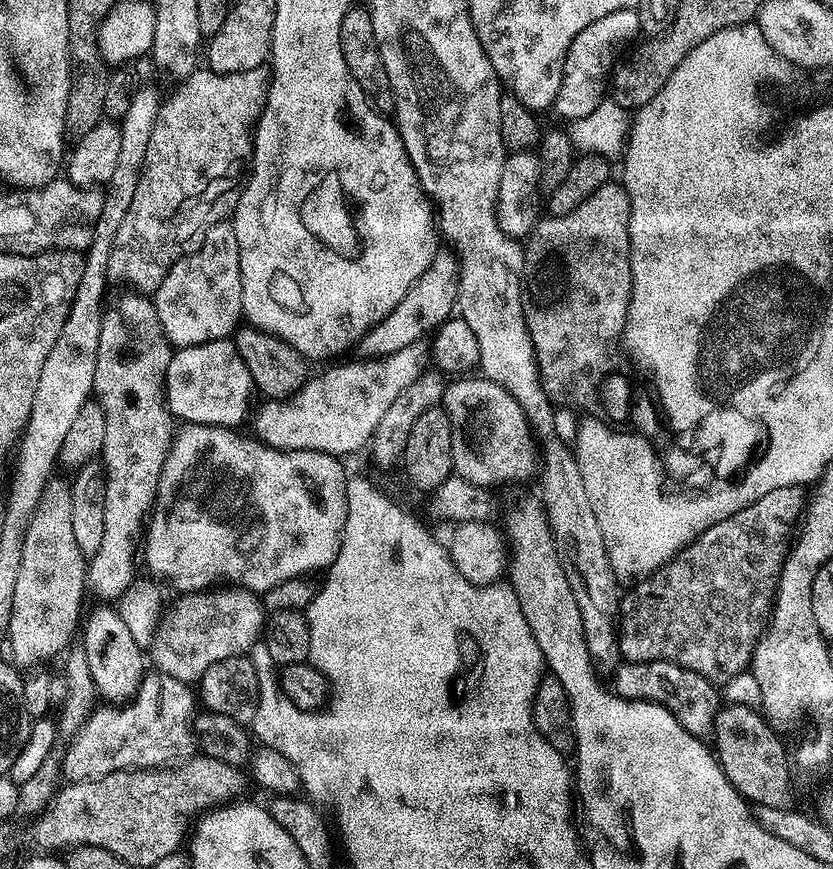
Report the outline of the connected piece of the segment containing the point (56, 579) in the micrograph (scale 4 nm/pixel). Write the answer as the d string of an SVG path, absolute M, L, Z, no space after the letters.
M62 486L53 496L52 493L45 495L40 501L24 535L22 562L18 566L18 578L14 581L6 633L6 639L12 643L11 659L20 665L40 664L56 655L59 657L73 643L72 635L75 632L77 635L81 627L80 603L84 596L86 557L82 550L78 550L78 541L74 539L68 488Z

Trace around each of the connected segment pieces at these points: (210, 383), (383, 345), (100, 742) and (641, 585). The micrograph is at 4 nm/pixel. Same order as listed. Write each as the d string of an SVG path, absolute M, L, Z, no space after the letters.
M235 339L208 340L198 346L177 348L173 351L170 366L166 370L164 394L168 397L168 409L177 421L193 424L219 424L222 428L235 429L247 416L249 419L248 403L251 402L252 396L254 397L254 385L250 370L246 368L246 362L238 354Z
M438 250L430 266L422 270L422 278L418 278L418 282L414 282L414 286L406 290L406 298L402 298L402 302L398 302L398 306L394 306L394 310L390 310L390 314L382 318L382 322L374 325L361 338L358 345L359 355L364 358L388 356L410 344L421 341L426 332L427 334L435 333L436 329L441 324L445 324L457 311L459 298L460 261L458 256L452 250L449 252Z
M152 670L145 675L136 695L123 706L97 707L92 717L84 723L79 735L71 739L72 749L66 754L63 753L62 770L67 779L72 782L96 780L100 776L123 772L129 768L168 766L187 757L194 748L194 711L192 712L194 692L188 688L191 687L185 681L170 678L165 672Z
M787 484L781 488L770 490L758 498L750 506L738 510L738 514L730 514L722 522L710 526L704 531L698 539L687 544L678 555L672 557L668 563L651 572L633 583L632 588L623 593L620 602L620 615L618 617L618 635L620 638L620 654L627 662L654 662L655 660L665 660L674 662L686 670L694 670L694 674L702 674L711 684L722 686L734 674L742 674L749 671L752 663L752 655L756 653L756 643L759 642L761 634L768 627L769 619L772 615L772 606L776 602L776 590L780 586L780 575L784 569L784 559L788 557L788 550L794 540L794 529L801 523L802 517L806 511L806 492L799 484Z

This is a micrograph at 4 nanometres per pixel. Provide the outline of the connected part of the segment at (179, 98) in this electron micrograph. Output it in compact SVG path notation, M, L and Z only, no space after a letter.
M200 66L193 70L189 76L183 77L180 84L172 92L172 97L165 99L158 110L158 118L154 122L154 134L150 134L150 146L146 150L144 169L140 172L138 190L134 190L134 202L130 202L130 210L126 210L126 218L122 218L122 226L118 226L118 234L112 243L112 253L108 259L109 281L120 284L132 283L137 293L154 294L158 286L166 278L168 269L179 262L183 256L197 252L202 246L204 236L215 224L223 224L236 211L240 195L248 182L250 165L252 163L252 149L254 147L254 129L256 121L264 112L264 103L268 97L268 86L270 83L270 72L267 67L255 68L254 70L242 70L238 74L218 74L207 66Z

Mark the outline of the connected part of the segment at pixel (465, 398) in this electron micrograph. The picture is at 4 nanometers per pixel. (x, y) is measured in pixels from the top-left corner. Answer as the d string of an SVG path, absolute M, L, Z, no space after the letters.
M456 378L453 384L451 381L444 386L442 407L456 431L452 437L453 473L486 489L502 480L524 480L531 472L533 475L538 464L538 444L522 406L518 406L518 402L514 402L512 395L502 390L502 386L483 378L468 379L472 378Z

